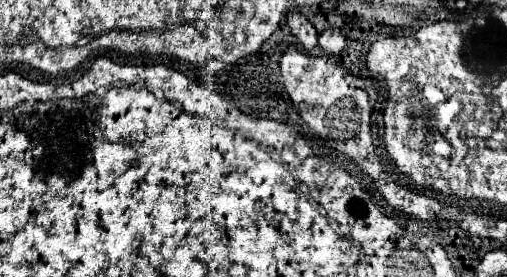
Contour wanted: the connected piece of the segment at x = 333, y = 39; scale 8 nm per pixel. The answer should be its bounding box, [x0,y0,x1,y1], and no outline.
[319,29,345,55]

